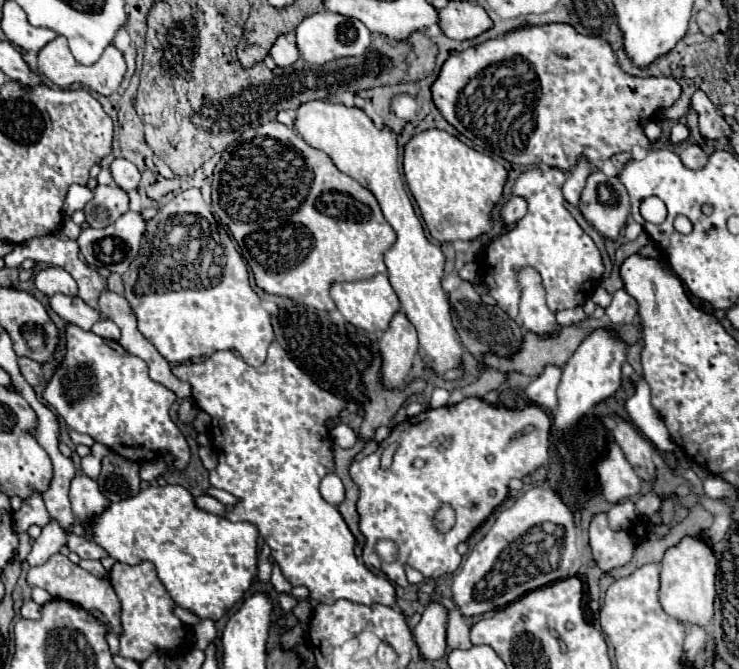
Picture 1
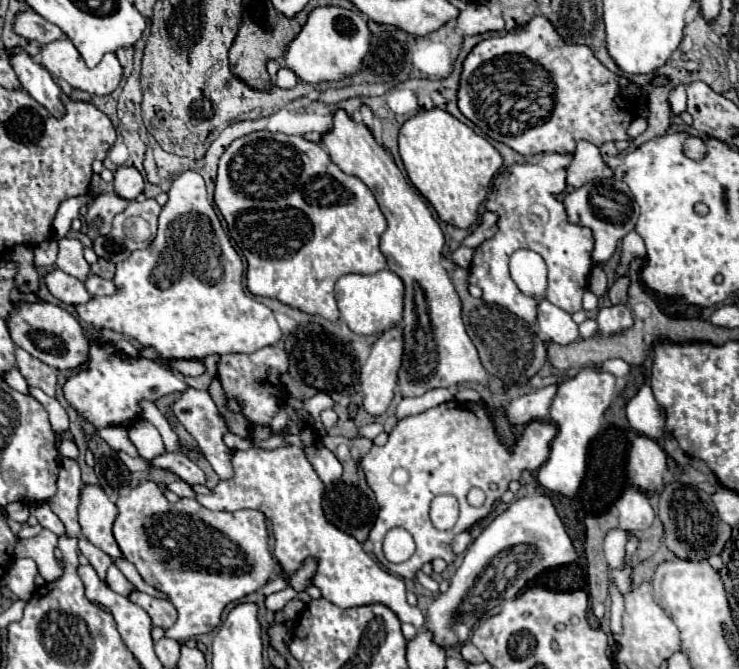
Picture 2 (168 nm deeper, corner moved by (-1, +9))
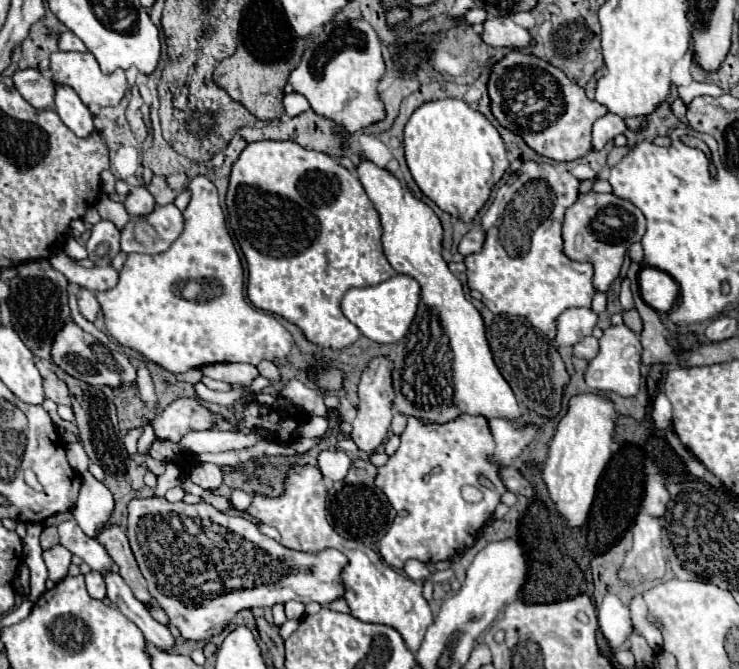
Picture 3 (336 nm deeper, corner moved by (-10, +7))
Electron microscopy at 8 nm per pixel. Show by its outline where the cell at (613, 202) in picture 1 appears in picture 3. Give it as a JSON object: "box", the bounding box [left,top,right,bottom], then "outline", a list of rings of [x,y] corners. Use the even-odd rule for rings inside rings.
{"box":[563,192,645,292],"outline":[[[587,192],[579,194],[577,202],[567,210],[563,222],[563,252],[573,262],[589,262],[595,268],[593,286],[597,292],[607,292],[621,272],[627,248],[639,242],[645,234],[645,216],[631,202],[613,194]]]}

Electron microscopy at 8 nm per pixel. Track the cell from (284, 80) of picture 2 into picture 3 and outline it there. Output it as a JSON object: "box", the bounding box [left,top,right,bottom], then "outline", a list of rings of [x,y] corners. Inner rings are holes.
{"box":[283,94,309,116],"outline":[[[287,94],[285,96],[285,100],[283,100],[283,106],[285,106],[285,114],[287,116],[299,116],[299,114],[303,114],[307,108],[309,108],[309,102],[301,96],[301,94]]]}

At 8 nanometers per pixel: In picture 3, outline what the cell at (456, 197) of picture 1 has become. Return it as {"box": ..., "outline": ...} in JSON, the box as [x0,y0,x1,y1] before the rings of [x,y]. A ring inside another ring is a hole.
{"box":[405,98,509,222],"outline":[[[457,98],[421,104],[405,124],[405,158],[421,192],[447,214],[471,222],[489,200],[491,188],[509,168],[497,128],[467,102]]]}

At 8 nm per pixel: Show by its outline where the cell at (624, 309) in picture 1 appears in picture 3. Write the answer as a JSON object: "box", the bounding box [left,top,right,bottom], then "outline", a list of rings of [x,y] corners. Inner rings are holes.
{"box":[585,324,641,398],"outline":[[[625,324],[611,326],[603,332],[603,338],[599,340],[599,354],[589,362],[589,368],[585,372],[585,382],[591,390],[599,392],[613,392],[621,398],[633,398],[639,392],[639,380],[641,380],[641,342],[639,334],[629,330]]]}

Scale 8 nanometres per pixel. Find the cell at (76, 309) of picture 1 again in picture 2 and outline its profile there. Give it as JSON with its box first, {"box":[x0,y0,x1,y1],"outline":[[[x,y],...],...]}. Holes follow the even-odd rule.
{"box":[74,170,282,360],"outline":[[[190,170],[184,172],[174,180],[168,196],[168,202],[158,216],[158,230],[152,244],[144,250],[134,250],[128,260],[116,264],[116,294],[90,298],[86,304],[76,304],[74,308],[78,316],[94,328],[110,328],[142,346],[154,346],[162,358],[202,360],[208,354],[252,354],[264,346],[276,344],[282,338],[282,330],[272,310],[246,290],[242,258],[230,244],[215,208],[208,202],[202,176]]]}

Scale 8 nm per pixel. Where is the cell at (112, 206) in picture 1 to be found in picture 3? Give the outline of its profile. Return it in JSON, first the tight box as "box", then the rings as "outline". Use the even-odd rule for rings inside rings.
{"box":[87,220,119,266],"outline":[[[101,220],[99,224],[93,226],[91,236],[87,240],[87,252],[89,260],[95,266],[109,266],[111,260],[119,254],[119,230],[115,228],[113,222]]]}

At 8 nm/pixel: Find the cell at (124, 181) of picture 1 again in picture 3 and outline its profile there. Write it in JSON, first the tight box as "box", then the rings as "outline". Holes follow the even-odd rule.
{"box":[125,186,155,216],"outline":[[[143,186],[133,188],[131,194],[125,198],[125,210],[129,212],[129,216],[147,216],[153,208],[155,208],[155,200],[149,194],[149,190]]]}

